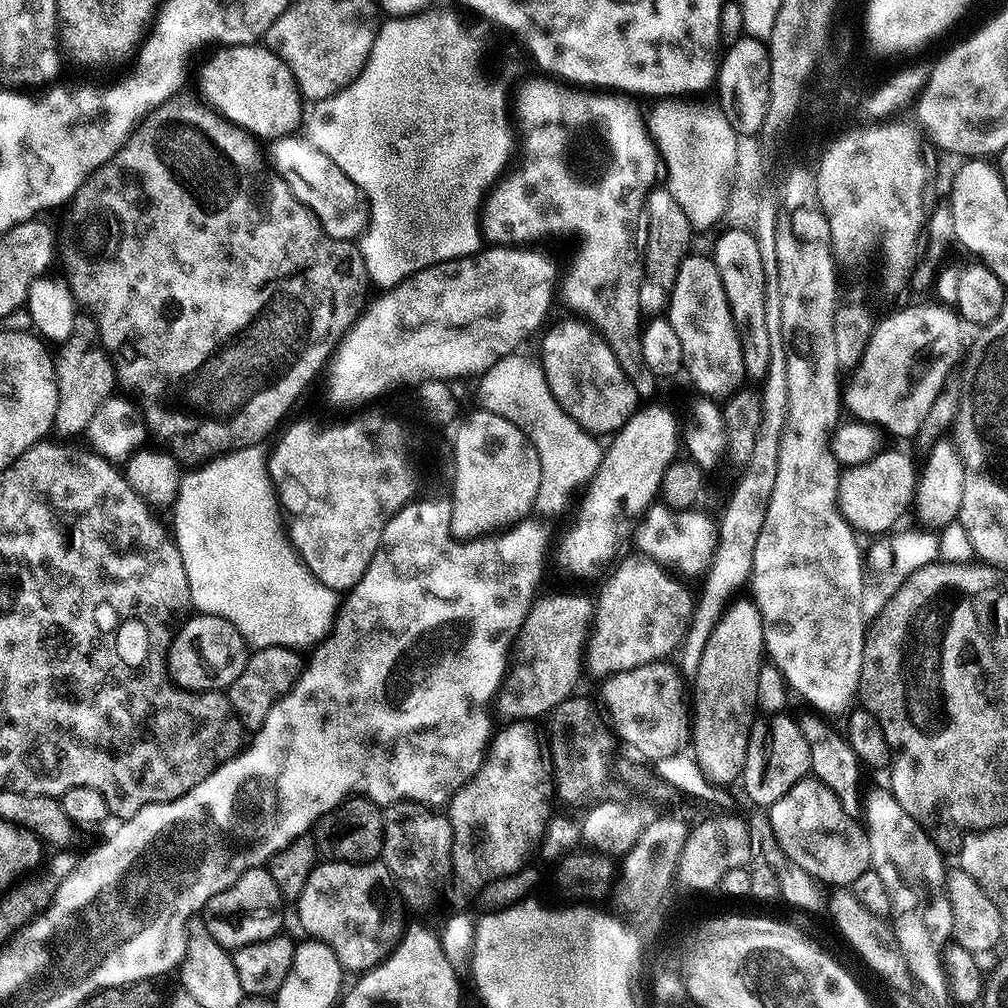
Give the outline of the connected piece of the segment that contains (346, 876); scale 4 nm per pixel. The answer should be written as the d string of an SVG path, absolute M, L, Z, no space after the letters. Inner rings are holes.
M320 862L310 874L312 884L306 882L308 892L302 890L301 896L294 901L296 916L300 919L300 924L305 928L307 935L313 940L320 940L330 946L337 955L338 962L344 967L345 973L363 974L372 969L375 964L379 964L389 952L396 947L396 941L400 939L405 931L404 916L400 913L400 908L396 905L396 900L392 897L392 876L388 873L388 868L381 862L370 864L337 864L335 862Z

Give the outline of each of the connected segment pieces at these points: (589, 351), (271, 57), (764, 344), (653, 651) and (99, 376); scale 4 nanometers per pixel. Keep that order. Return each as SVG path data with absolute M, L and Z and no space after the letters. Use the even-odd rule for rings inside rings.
M579 319L576 320L564 320L561 324L554 325L541 338L538 363L544 370L544 377L554 394L554 398L560 403L562 410L570 419L576 420L585 432L591 434L599 434L598 432L615 434L631 418L633 412L637 411L637 394L626 374L619 368L619 364L615 360L615 354L610 350L608 341L591 326L584 326L584 329L580 332L581 321Z
M259 43L233 44L233 47L236 52L227 52L224 46L217 47L211 53L216 60L208 56L203 61L202 66L208 70L205 72L200 68L198 72L203 103L208 105L211 100L216 100L213 109L220 104L216 111L224 108L220 115L228 112L225 120L232 116L229 120L231 124L245 128L256 138L279 138L295 133L302 124L302 97L290 70L273 54L271 48Z
M729 228L722 231L716 245L710 251L710 259L718 270L722 290L726 290L728 305L732 311L732 321L740 336L740 350L744 359L744 370L756 382L763 381L768 372L768 363L772 361L774 349L768 337L768 316L764 313L764 264L765 257L760 256L758 246L751 234L740 229Z
M643 554L633 555L626 557L624 561L621 559L611 569L612 577L605 582L600 597L595 597L595 613L591 619L587 645L583 652L583 667L586 669L587 675L607 678L615 676L618 672L634 670L638 666L655 664L671 657L684 640L684 632L691 620L693 594L688 593L675 580L677 577L669 569L660 565L658 561Z
M77 315L70 338L59 345L54 356L56 385L58 386L58 410L54 432L60 438L74 438L84 434L98 408L113 395L117 387L116 365L100 343L100 329L91 315Z

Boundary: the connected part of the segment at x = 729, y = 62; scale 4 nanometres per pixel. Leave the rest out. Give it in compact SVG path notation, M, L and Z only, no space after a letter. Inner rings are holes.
M743 38L736 40L728 48L728 53L718 60L714 93L720 99L720 108L727 120L733 123L740 136L756 136L760 127L765 127L765 120L760 117L760 108L767 110L768 104L768 50L759 40Z

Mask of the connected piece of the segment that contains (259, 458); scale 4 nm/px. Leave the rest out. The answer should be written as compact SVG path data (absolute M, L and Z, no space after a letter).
M263 447L239 448L213 457L181 477L172 503L172 537L186 570L190 602L203 615L226 618L234 625L249 649L285 647L309 649L332 631L340 596L312 575L288 539L279 501L268 473Z

